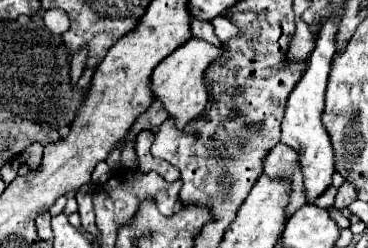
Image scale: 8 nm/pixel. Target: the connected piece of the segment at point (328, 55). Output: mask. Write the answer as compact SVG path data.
M330 19L324 23L316 49L312 51L310 59L308 59L308 67L302 75L302 79L298 81L298 85L294 87L294 91L288 97L288 107L286 107L286 115L282 119L282 137L280 143L292 147L298 153L298 161L302 167L302 175L304 175L304 189L306 189L306 203L314 203L314 199L318 199L332 183L332 175L334 175L334 153L332 153L332 143L328 139L328 133L324 131L322 125L322 111L324 111L324 91L326 91L326 81L328 81L328 73L330 73L330 65L332 65L332 57L336 53L336 25L338 19Z

